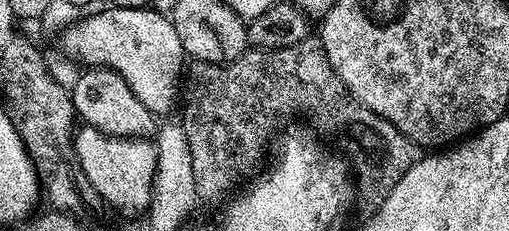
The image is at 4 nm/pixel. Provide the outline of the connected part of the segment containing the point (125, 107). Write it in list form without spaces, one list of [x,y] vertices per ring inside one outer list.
[[[94,66],[82,71],[77,83],[71,86],[71,97],[76,117],[84,125],[94,126],[101,134],[120,138],[149,138],[158,129],[158,119],[146,108],[143,100],[131,92],[127,80],[123,80],[119,72],[106,66]]]

